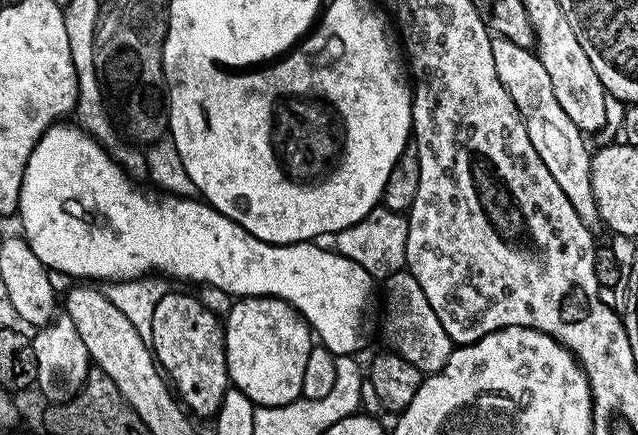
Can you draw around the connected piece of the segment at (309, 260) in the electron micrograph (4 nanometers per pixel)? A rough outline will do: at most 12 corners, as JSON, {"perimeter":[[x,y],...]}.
{"perimeter":[[69,121],[17,202],[44,267],[290,303],[334,357],[379,319],[336,250],[144,191]]}

